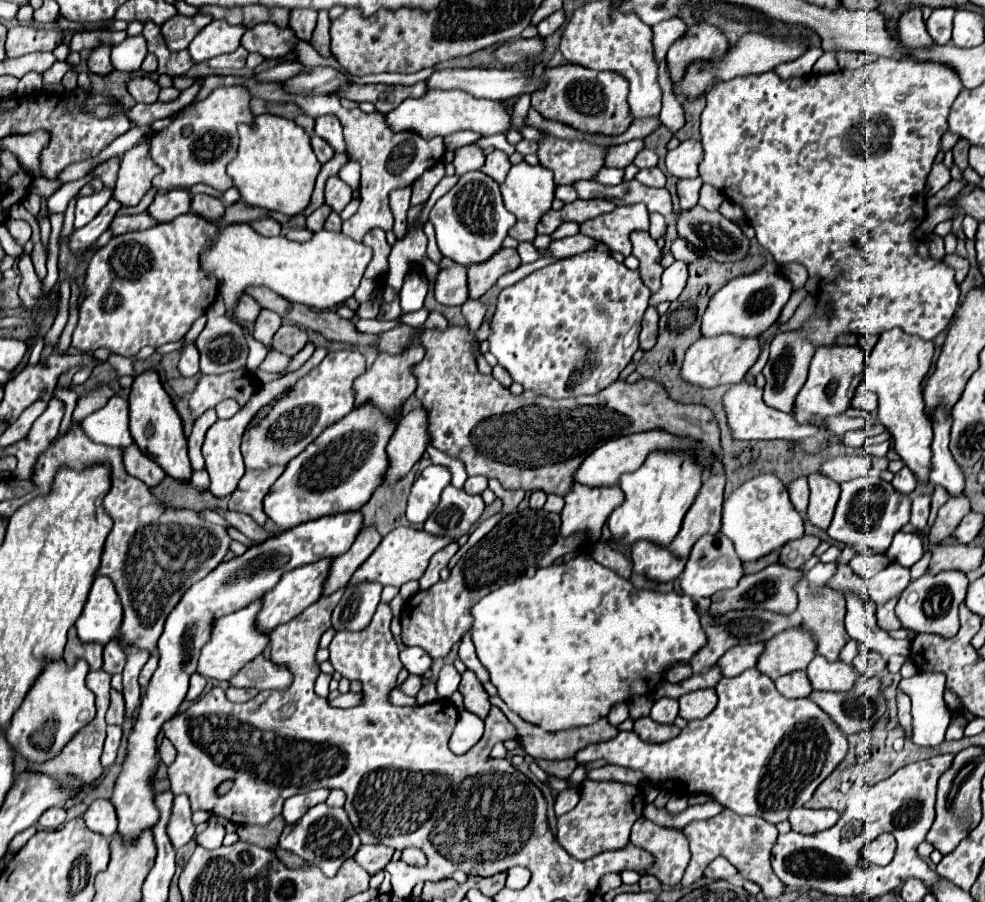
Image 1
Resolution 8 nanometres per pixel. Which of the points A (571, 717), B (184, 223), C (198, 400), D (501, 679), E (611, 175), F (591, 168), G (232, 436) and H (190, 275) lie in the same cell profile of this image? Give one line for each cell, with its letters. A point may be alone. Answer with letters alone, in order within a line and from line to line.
A D
B H
C
E
F
G

